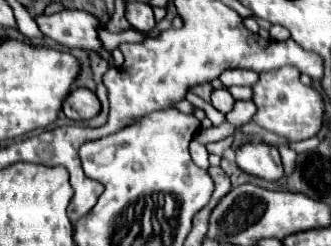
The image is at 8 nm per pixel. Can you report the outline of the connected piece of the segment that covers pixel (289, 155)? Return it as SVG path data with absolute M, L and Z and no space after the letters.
M281 143L279 145L279 153L281 153L281 159L283 159L283 167L285 167L285 173L291 173L293 171L293 165L295 165L295 151L289 147L289 143Z

